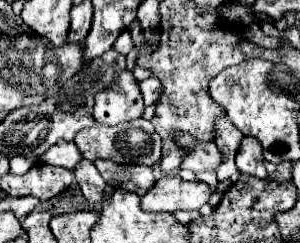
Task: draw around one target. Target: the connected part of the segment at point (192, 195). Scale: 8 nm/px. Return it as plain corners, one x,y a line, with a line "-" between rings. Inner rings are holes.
164,176
146,196
142,196
142,208
144,212
198,210
208,204
208,198
214,192
224,193
231,185
230,179
219,182
216,188
210,188
204,182
186,182
180,176

